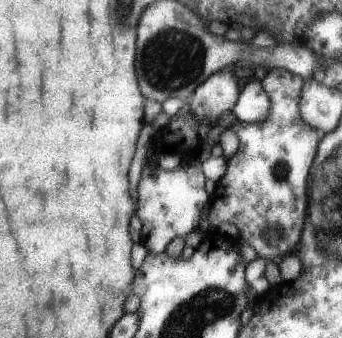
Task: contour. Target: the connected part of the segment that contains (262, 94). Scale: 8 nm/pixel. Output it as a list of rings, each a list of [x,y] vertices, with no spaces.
[[[250,78],[241,84],[241,94],[231,110],[238,121],[259,123],[269,118],[272,101],[260,80]]]

